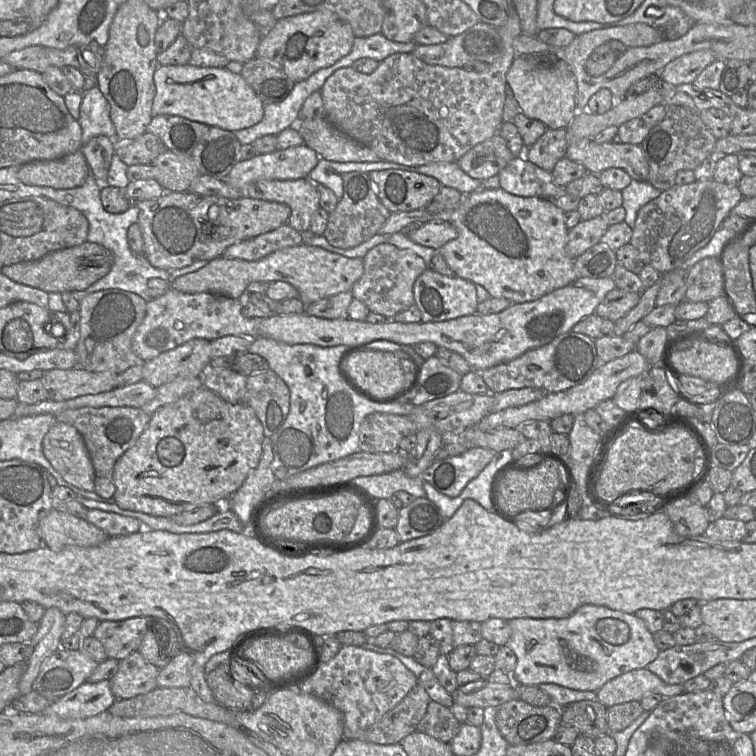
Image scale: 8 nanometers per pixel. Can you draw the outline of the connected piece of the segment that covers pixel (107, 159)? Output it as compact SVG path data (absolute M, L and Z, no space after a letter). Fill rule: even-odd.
M99 135L83 145L81 151L87 160L90 173L101 186L105 185L111 160L115 154L115 140Z

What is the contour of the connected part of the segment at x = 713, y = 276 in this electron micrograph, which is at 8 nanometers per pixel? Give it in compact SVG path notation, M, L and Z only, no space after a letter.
M706 257L686 272L685 300L707 302L719 296L722 265L718 257Z

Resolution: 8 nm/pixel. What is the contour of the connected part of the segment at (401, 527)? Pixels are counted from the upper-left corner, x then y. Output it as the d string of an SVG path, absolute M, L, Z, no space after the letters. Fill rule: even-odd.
M421 497L399 510L395 530L400 542L406 542L433 533L444 521L438 506L428 498Z

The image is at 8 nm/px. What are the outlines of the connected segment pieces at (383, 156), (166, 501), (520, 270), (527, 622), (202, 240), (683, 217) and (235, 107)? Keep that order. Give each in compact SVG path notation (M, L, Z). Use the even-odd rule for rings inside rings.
M515 9L511 10L507 22L503 26L497 27L497 29L502 40L502 53L490 65L489 69L484 72L470 71L461 67L449 68L441 65L429 65L415 57L412 53L390 55L380 62L376 70L370 74L360 73L352 66L338 69L325 81L320 90L327 120L342 133L370 148L382 161L395 162L406 166L457 162L474 146L498 134L500 126L503 123L503 107L507 88L506 75L515 59L515 39L522 33L520 18Z
M202 386L201 388L181 397L177 401L164 405L156 410L150 417L150 421L139 436L135 444L130 447L115 463L113 472L113 482L115 485L114 502L124 510L142 512L154 517L172 517L183 512L188 508L197 507L204 504L215 504L226 501L231 494L237 491L245 481L249 473L255 469L260 461L263 452L263 441L265 433L263 426L258 419L255 411L242 402L229 403L222 399L215 392ZM206 404L215 407L218 418L207 423L201 423L196 418L196 409L199 405Z
M479 189L464 195L460 205L448 215L458 236L438 252L456 276L483 286L492 298L506 298L513 303L534 301L577 279L574 260L566 251L568 228L564 211L552 200L519 197L498 189Z
M583 604L575 611L564 618L514 618L508 620L511 627L511 636L508 645L517 657L517 664L511 673L514 684L540 685L543 683L554 683L566 688L597 692L607 681L634 669L645 668L650 662L654 661L660 650L655 645L653 633L647 628L645 622L637 617L635 613L627 613L620 610L611 609L604 605Z
M165 192L152 200L134 202L139 209L138 223L144 242L144 256L156 268L172 271L189 266L197 261L211 261L223 255L235 243L252 239L277 229L287 223L291 208L283 203L242 197L228 199L219 196L201 196L187 192Z
M713 178L695 180L690 184L677 185L664 190L660 195L642 206L632 228L630 243L640 252L644 264L651 265L660 273L668 273L681 268L695 252L703 248L711 240L715 232L721 227L723 220L743 198L738 185L719 183Z
M159 65L154 72L155 96L152 117L181 116L208 126L236 132L259 123L264 117L264 104L241 74L226 67L196 67L186 65Z

